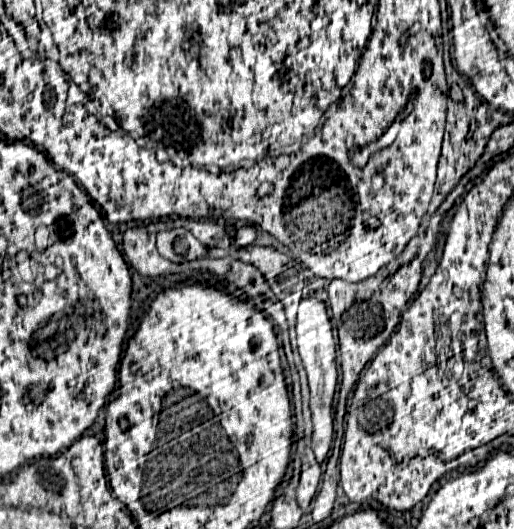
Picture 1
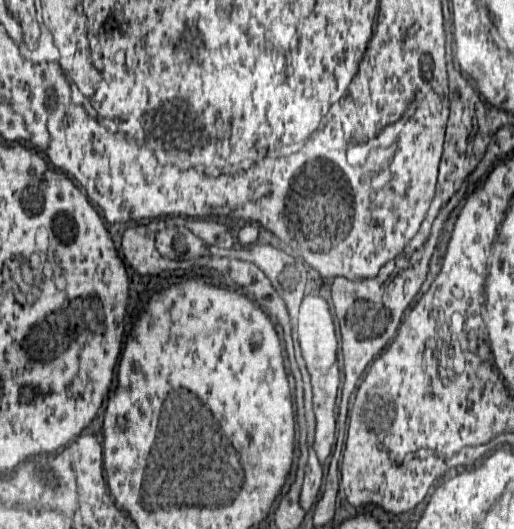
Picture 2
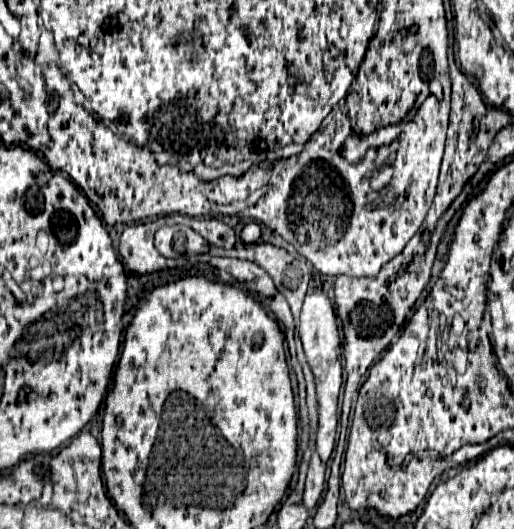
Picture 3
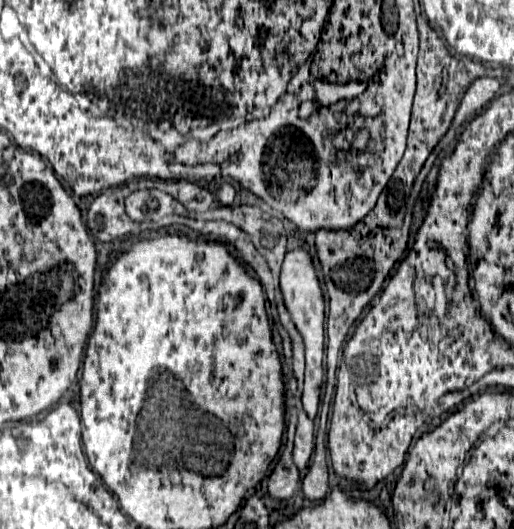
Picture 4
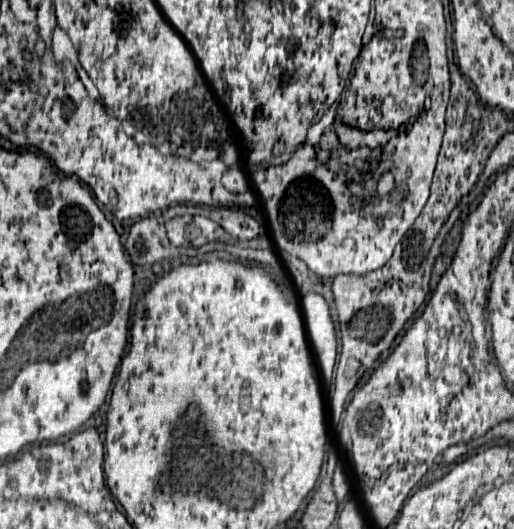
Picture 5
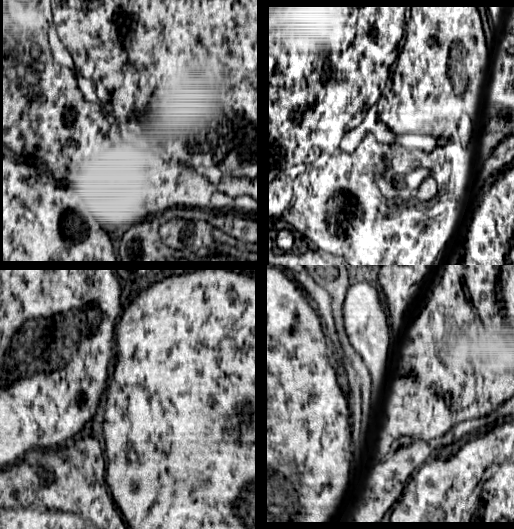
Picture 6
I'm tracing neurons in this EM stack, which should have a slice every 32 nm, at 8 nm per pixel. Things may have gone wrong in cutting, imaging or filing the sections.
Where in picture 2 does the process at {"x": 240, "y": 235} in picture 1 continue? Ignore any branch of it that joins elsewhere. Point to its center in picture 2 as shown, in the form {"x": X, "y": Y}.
{"x": 248, "y": 235}

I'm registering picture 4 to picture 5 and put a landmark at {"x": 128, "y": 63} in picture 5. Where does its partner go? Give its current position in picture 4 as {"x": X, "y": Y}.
{"x": 79, "y": 39}

